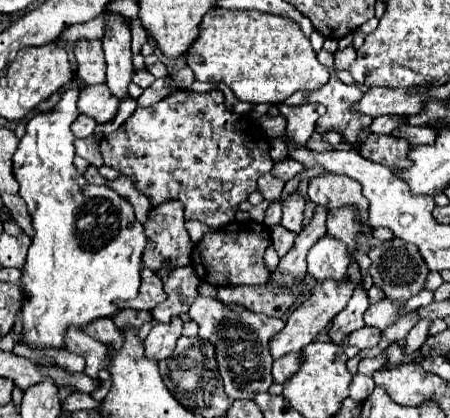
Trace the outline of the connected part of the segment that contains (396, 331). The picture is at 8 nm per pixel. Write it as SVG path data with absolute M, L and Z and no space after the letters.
M409 315L405 317L405 319L401 319L401 321L397 321L395 325L391 325L385 333L383 333L383 337L381 337L381 343L377 345L377 347L370 350L363 350L363 353L367 353L369 357L375 357L383 352L383 349L387 347L387 345L391 345L393 341L401 341L407 333L409 333L409 329L413 327L417 323L417 319L409 319Z

